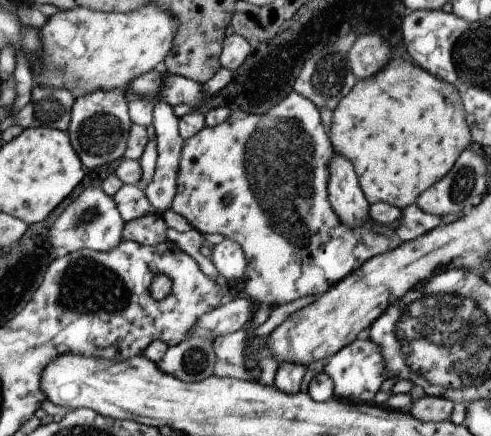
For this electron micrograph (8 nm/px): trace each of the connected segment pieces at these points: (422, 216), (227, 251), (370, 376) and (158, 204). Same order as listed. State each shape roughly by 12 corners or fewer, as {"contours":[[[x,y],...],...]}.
{"contours":[[[415,203],[400,210],[395,236],[413,240],[435,228],[440,216]],[[223,238],[209,260],[223,278],[244,274],[239,243]],[[358,336],[324,361],[333,396],[371,402],[388,370]],[[152,104],[156,165],[144,186],[156,214],[170,208],[182,138],[178,117]]]}

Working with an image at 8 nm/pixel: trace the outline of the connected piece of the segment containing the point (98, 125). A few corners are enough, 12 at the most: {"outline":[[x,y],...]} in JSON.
{"outline":[[121,91],[75,95],[67,134],[88,170],[124,158]]}

